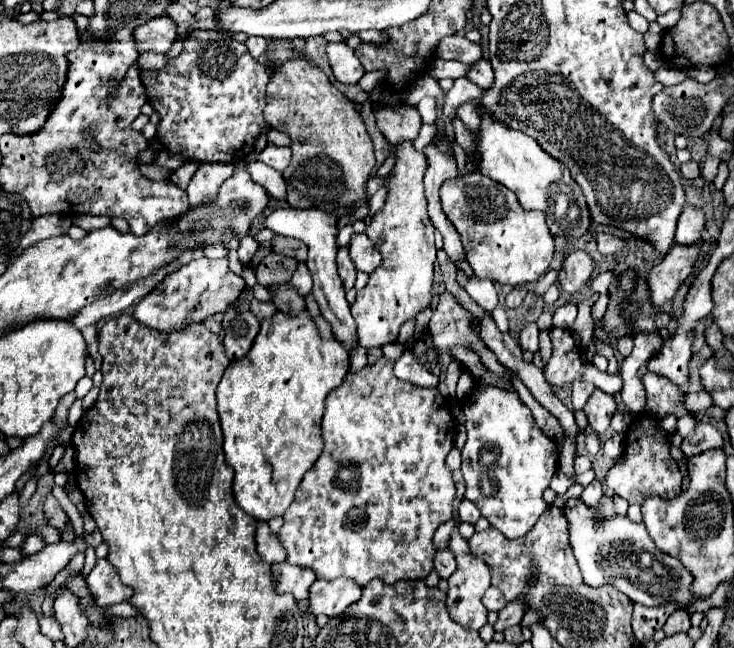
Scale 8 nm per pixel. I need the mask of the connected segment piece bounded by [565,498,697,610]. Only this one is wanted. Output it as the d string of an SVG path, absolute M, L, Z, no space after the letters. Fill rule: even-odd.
M579 498L567 500L565 516L571 528L571 548L583 580L589 586L599 588L609 582L629 600L643 606L665 606L671 604L671 600L677 600L677 604L683 604L683 610L689 610L689 604L697 600L691 596L691 572L687 572L679 560L659 552L643 524L635 524L627 516L597 516L595 510L587 508ZM595 520L603 520L603 528L597 530Z

